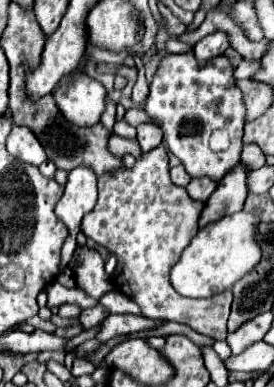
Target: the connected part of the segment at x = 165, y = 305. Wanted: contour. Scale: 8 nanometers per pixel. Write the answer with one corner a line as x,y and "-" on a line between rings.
162,146
142,152
140,158
136,158
136,164
132,168
116,168
112,172
104,172
98,178
98,202
92,212
88,212
82,220
82,230
88,238
92,238
98,246
106,246
118,260
118,266
112,274
116,290
120,290
124,296
134,300
142,314
148,318
160,318
160,320
174,320
180,324
190,326
192,330
206,334
214,340
226,340
226,320
230,314
230,304
232,304
232,290
220,292
212,298
184,298
174,292
170,284
170,268
178,262
178,256
190,242
190,236
198,232
198,220
204,210
204,202
192,200
186,192
186,188
176,186
170,180
168,174
168,154

